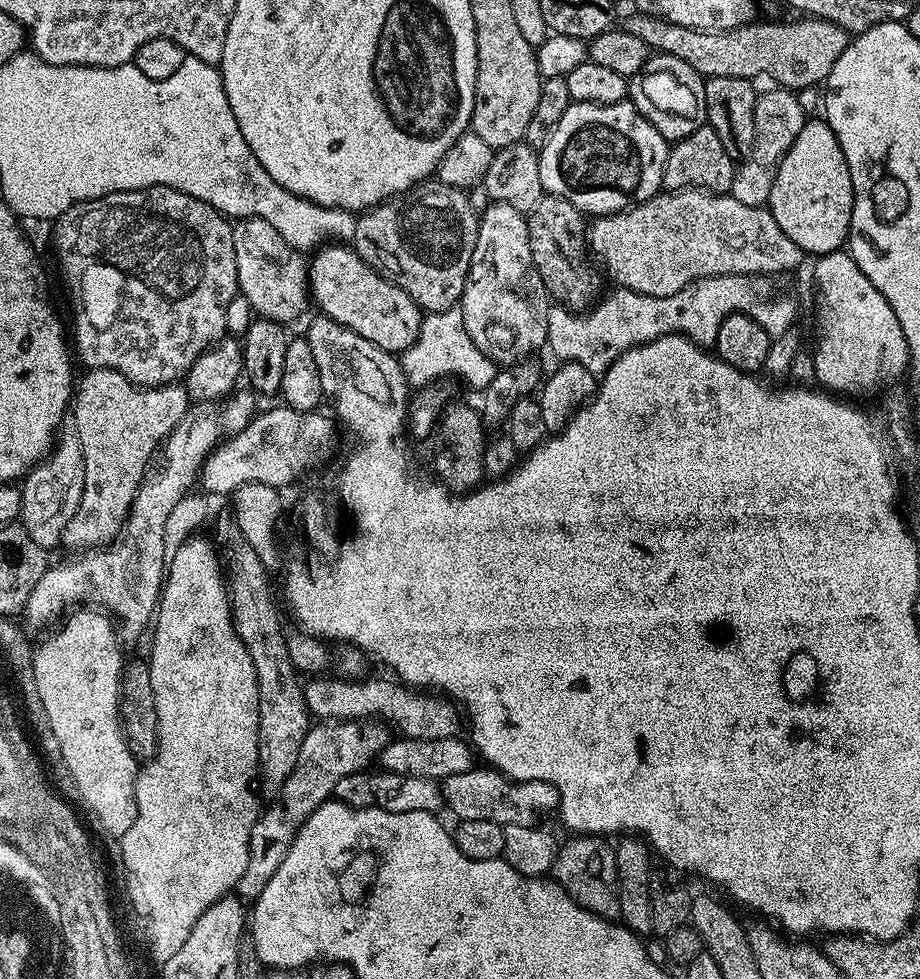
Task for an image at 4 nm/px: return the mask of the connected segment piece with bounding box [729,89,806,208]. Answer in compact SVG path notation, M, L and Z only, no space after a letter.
M781 89L780 96L757 97L754 114L754 142L746 157L739 163L729 195L744 206L765 207L777 177L782 158L794 144L806 119L806 110L801 106L799 97L789 89Z

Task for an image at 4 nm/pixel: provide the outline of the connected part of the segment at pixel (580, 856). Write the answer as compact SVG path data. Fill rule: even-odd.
M568 838L559 845L556 857L552 863L551 879L578 902L586 910L590 910L595 916L601 916L604 920L619 921L619 882L618 866L616 865L616 848L604 838Z

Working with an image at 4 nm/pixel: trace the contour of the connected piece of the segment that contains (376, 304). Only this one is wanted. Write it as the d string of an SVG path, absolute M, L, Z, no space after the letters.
M347 243L328 244L318 248L308 264L308 284L310 300L320 307L319 311L334 322L354 330L366 342L374 342L382 350L393 354L401 354L420 336L422 310L396 284L391 284L386 278L379 276L373 268L366 266L355 248Z

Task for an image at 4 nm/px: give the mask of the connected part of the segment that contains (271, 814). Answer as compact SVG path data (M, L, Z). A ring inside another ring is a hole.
M364 720L320 722L309 727L302 750L298 750L294 770L290 770L286 782L275 793L273 800L276 801L261 811L260 817L254 822L254 830L250 830L250 858L246 862L246 870L242 870L242 878L235 886L235 895L245 902L255 902L262 890L266 890L266 882L274 878L274 870L282 866L282 858L286 858L306 818L310 818L310 814L314 814L314 810L318 810L318 806L332 796L334 786L338 786L340 779L346 778L346 774L365 771L369 767L367 764L379 757L380 751L390 741L387 731L389 729L383 723Z

